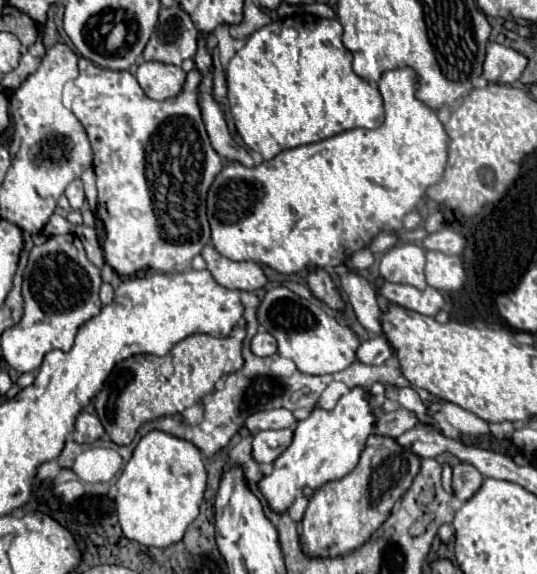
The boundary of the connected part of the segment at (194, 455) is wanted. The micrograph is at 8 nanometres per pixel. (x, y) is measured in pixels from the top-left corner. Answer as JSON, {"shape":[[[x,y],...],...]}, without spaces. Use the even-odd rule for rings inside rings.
{"shape":[[[150,430],[116,482],[115,510],[126,538],[144,546],[166,548],[182,540],[186,528],[196,520],[206,492],[206,468],[200,450],[182,438],[162,430]]]}

